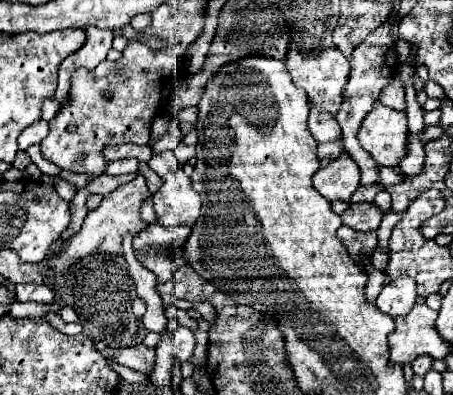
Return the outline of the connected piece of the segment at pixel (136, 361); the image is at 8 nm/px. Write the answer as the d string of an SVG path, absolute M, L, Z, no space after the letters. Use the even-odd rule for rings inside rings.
M145 344L131 348L107 348L107 352L111 352L119 364L129 366L135 372L149 374L155 366L155 348L149 348Z

